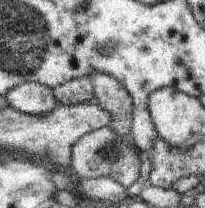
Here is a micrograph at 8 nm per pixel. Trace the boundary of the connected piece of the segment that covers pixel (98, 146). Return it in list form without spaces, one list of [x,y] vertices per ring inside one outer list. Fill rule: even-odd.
[[[104,127],[90,134],[86,134],[80,142],[74,146],[71,168],[77,179],[96,179],[106,177],[116,179],[116,182],[126,188],[130,188],[140,178],[140,164],[142,164],[143,152],[134,150],[130,144],[124,144],[124,138],[116,134],[112,128]]]

